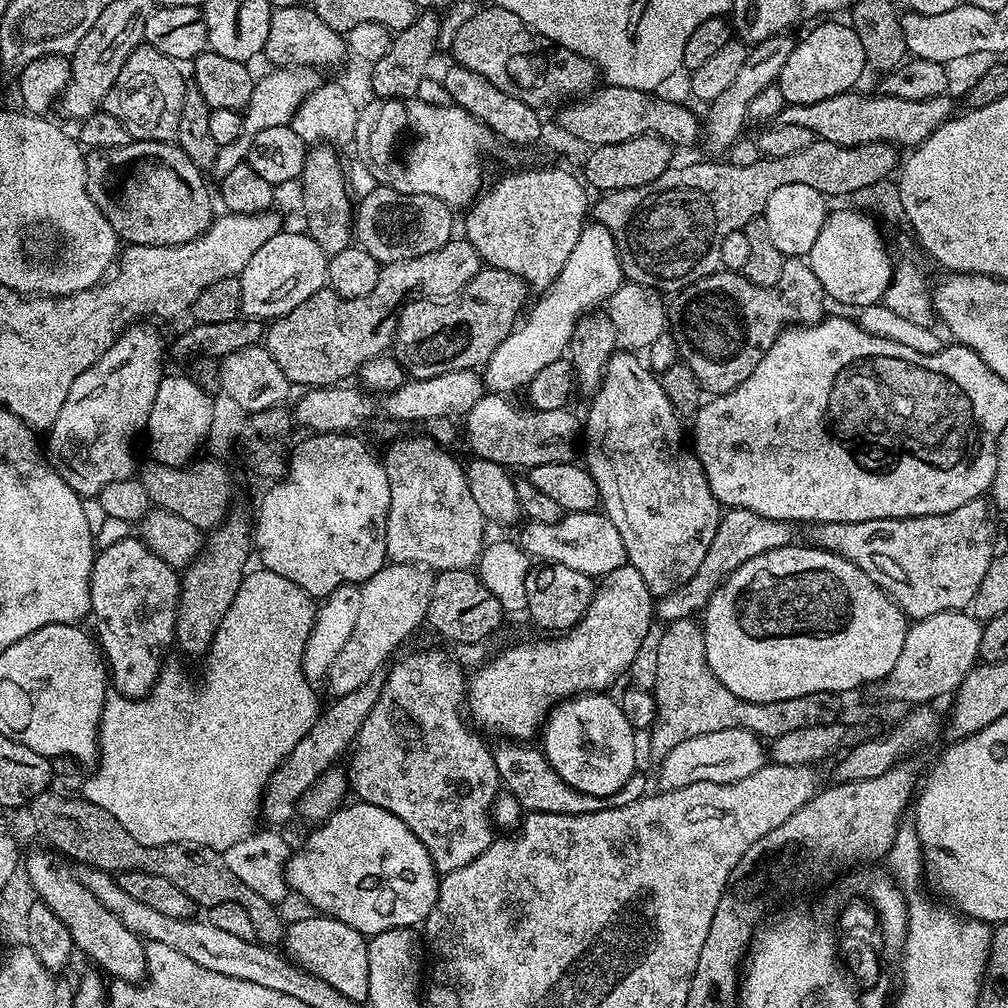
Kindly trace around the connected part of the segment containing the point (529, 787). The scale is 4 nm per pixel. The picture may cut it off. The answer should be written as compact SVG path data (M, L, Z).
M502 740L498 746L495 745L492 757L495 760L495 768L499 772L503 789L518 801L520 808L525 812L550 813L550 814L586 814L596 813L598 810L617 809L621 801L618 794L614 795L590 795L582 794L574 790L572 786L552 766L544 756L541 749L532 748L533 745L517 741Z

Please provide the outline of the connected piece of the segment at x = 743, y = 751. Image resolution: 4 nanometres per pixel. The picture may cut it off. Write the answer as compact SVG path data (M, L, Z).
M745 728L730 730L714 730L714 734L698 734L698 738L686 738L674 746L670 754L660 761L661 789L694 786L694 782L742 782L742 778L750 778L757 770L762 770L766 763L766 744L755 732Z

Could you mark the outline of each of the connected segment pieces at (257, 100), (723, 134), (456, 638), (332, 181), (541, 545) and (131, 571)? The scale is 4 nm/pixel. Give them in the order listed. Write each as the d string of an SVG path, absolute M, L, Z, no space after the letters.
M277 67L265 77L257 79L252 85L250 102L242 122L242 130L234 138L234 142L220 145L218 154L214 158L210 172L213 177L219 178L230 174L234 166L245 163L252 140L262 130L270 126L291 125L292 116L302 106L303 100L319 88L322 83L321 73L315 68L282 68Z
M788 34L772 36L769 40L755 45L747 53L742 70L738 70L737 76L734 77L734 83L707 105L708 117L703 117L702 120L702 144L705 144L710 151L727 153L728 147L745 135L744 124L749 123L750 102L761 90L766 90L766 86L777 83L779 71L782 70L786 58L790 57L797 43L790 37Z
M452 570L435 575L426 622L453 645L470 642L485 643L501 626L503 618L506 618L506 611L498 598L480 581L475 571Z
M317 143L309 147L308 157L304 163L304 169L298 181L300 187L300 196L304 199L304 224L307 235L322 246L322 250L329 254L349 247L354 240L354 200L348 197L348 184L344 181L344 168L340 165L341 154L335 147L326 143Z
M600 510L568 512L557 524L528 522L525 525L518 537L522 551L532 558L541 556L544 562L570 566L570 570L578 570L578 574L602 578L610 574L610 570L618 570L618 566L628 559L618 526L614 526L614 522L610 522L610 518Z
M132 536L117 538L114 546L97 551L90 578L90 620L96 623L94 636L106 661L111 685L121 696L139 698L159 676L165 663L164 651L173 647L181 573L162 562L143 540Z

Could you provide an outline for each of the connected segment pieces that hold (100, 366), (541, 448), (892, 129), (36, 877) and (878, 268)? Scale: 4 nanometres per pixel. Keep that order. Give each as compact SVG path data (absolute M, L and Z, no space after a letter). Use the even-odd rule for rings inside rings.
M137 322L132 327L127 328L119 338L110 346L110 350L106 350L106 354L102 354L102 358L98 358L98 362L94 362L94 366L90 366L82 374L78 374L78 378L74 378L74 386L70 386L70 394L66 394L66 402L62 402L62 410L58 410L58 418L54 418L51 428L47 429L48 444L46 440L46 452L50 457L50 463L55 468L56 473L63 478L66 486L70 486L70 490L74 490L82 498L96 498L102 488L110 484L110 482L122 482L123 480L133 479L134 473L137 471L138 463L132 457L132 443L136 440L136 435L143 433L148 426L150 418L150 406L154 406L154 394L158 394L158 386L166 375L164 369L164 352L166 356L166 340L159 336L153 325L148 322Z
M486 392L468 411L462 422L462 434L472 454L480 460L498 462L512 470L552 463L573 463L578 452L578 437L582 430L582 420L570 408L522 412L507 401L501 393Z
M851 90L815 102L808 106L787 105L778 117L779 123L786 126L806 126L819 139L834 142L838 146L862 146L870 142L895 144L904 150L911 150L922 143L938 126L942 126L954 115L953 97L945 94L925 100L906 100L875 94L863 96L860 90Z
M32 856L23 861L28 880L37 892L39 903L50 906L70 930L73 945L93 960L97 969L109 972L110 977L128 983L141 983L147 974L145 941L130 932L106 906L83 887L75 875L59 868L48 856Z
M845 206L841 212L829 211L806 257L814 278L822 282L829 301L837 300L848 308L859 310L881 303L892 281L894 260L888 257L881 225L869 213Z

